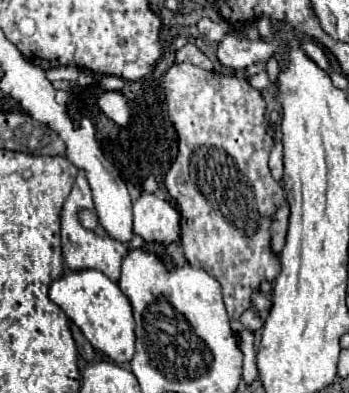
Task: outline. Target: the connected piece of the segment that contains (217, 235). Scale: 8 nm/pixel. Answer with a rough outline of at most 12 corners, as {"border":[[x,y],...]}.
{"border":[[171,65],[181,247],[229,317],[281,271],[265,99]]}

